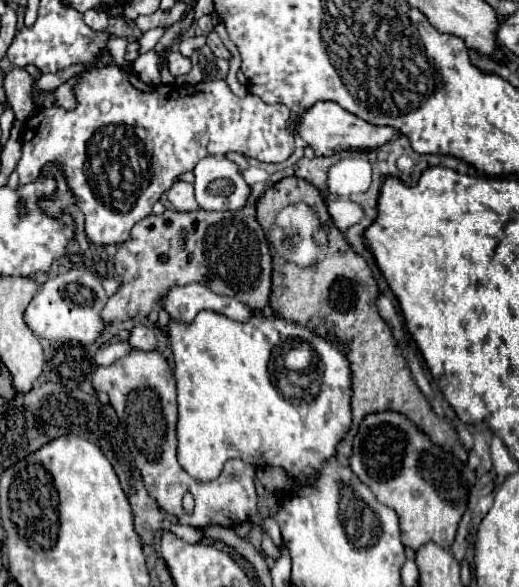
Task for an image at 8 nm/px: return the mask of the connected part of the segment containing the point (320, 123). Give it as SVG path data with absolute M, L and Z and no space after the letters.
M316 102L312 108L308 108L306 112L302 112L298 116L298 124L294 128L294 134L300 136L316 152L316 156L334 156L342 150L374 150L374 148L380 148L388 140L392 140L398 132L390 126L368 124L362 118L340 108L336 102Z

